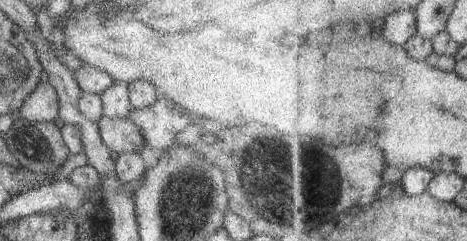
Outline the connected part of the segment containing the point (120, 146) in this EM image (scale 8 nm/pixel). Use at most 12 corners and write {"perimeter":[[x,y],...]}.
{"perimeter":[[102,116],[97,122],[110,152],[140,154],[148,147],[128,119]]}

